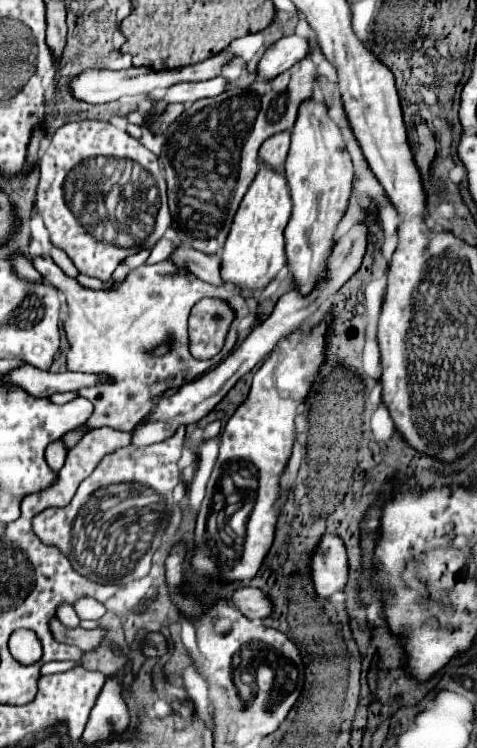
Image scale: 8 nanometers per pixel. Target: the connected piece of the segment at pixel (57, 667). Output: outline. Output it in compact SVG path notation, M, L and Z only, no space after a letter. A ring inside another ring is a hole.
M47 662L41 668L41 674L55 674L55 672L67 672L71 668L77 668L79 662Z

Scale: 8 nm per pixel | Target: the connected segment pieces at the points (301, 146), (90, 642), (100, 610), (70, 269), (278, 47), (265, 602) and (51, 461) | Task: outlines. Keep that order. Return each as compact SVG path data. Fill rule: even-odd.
M309 98L301 102L297 122L291 130L291 150L285 162L287 184L293 198L293 214L285 228L287 268L293 276L295 290L309 294L315 282L327 278L329 254L333 250L333 236L341 222L353 184L353 162L341 138L341 130L329 118L327 106Z
M55 618L51 622L51 630L55 634L55 638L59 642L65 642L65 644L75 644L77 648L81 648L83 652L89 652L89 650L97 650L97 646L101 646L101 642L107 638L109 630L107 628L95 628L95 630L83 630L83 628L73 628L73 630L67 630L65 626L61 626L61 622Z
M81 598L73 604L73 608L81 620L99 620L105 614L105 606L93 598Z
M53 248L53 250L51 250L51 258L53 258L53 262L55 262L67 276L71 276L71 278L77 278L77 276L79 276L77 266L73 266L73 262L67 258L67 254L65 254L63 250Z
M297 34L281 38L273 46L267 48L265 56L259 62L257 72L261 72L265 76L265 80L271 80L277 74L285 72L287 68L301 62L307 54L309 54L309 40L307 38L297 36Z
M247 586L247 588L239 588L235 594L233 594L233 602L239 606L239 610L251 618L251 620L263 620L263 618L269 618L275 610L273 606L273 600L269 594L265 594L263 590L259 588L253 588L253 586Z
M59 440L53 442L53 444L49 444L47 450L45 450L45 458L47 458L49 468L55 470L55 472L59 472L61 466L63 466L63 462L65 462L65 458L67 458L67 448L65 448L65 444L59 442Z

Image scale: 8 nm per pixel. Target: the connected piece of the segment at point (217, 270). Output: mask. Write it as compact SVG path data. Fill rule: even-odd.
M179 246L173 254L171 254L173 262L181 268L185 268L187 272L195 274L197 278L215 284L215 286L223 286L223 278L221 278L221 258L217 254L201 254L199 250L193 248L183 248Z

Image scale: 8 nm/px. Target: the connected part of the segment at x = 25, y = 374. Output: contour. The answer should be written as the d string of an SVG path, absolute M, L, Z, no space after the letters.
M21 366L5 376L3 382L15 382L29 394L43 398L43 396L53 396L57 392L67 392L67 390L81 390L85 386L93 386L97 382L95 374L81 374L81 372L63 372L63 374L53 374L47 370L37 370L35 366Z

